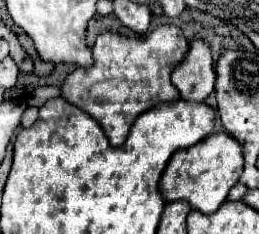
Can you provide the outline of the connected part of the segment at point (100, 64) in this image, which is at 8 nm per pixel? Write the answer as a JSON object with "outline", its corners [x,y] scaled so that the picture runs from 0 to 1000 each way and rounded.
{"outline":[[[618,107],[610,124],[595,124],[579,150],[548,158],[548,167],[471,158],[448,141],[394,141],[371,158],[355,226],[363,226],[363,278],[340,295],[286,295],[239,355],[232,415],[247,415],[263,440],[309,457],[340,491],[355,491],[394,534],[432,628],[463,628],[486,603],[494,560],[533,491],[602,457],[610,440],[664,440],[664,432],[695,423],[687,380],[656,346],[656,312],[680,295],[680,278],[695,278],[695,261],[710,261],[710,244],[726,226],[726,175],[710,167],[710,141],[687,115]]]}

